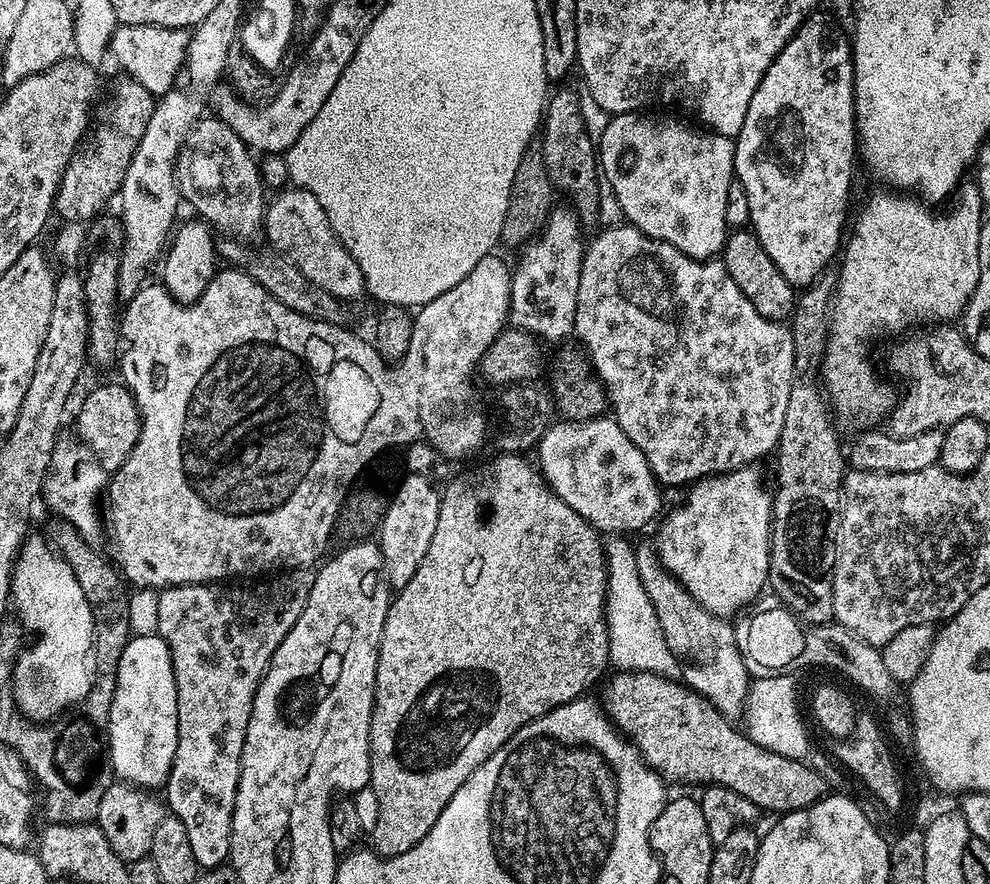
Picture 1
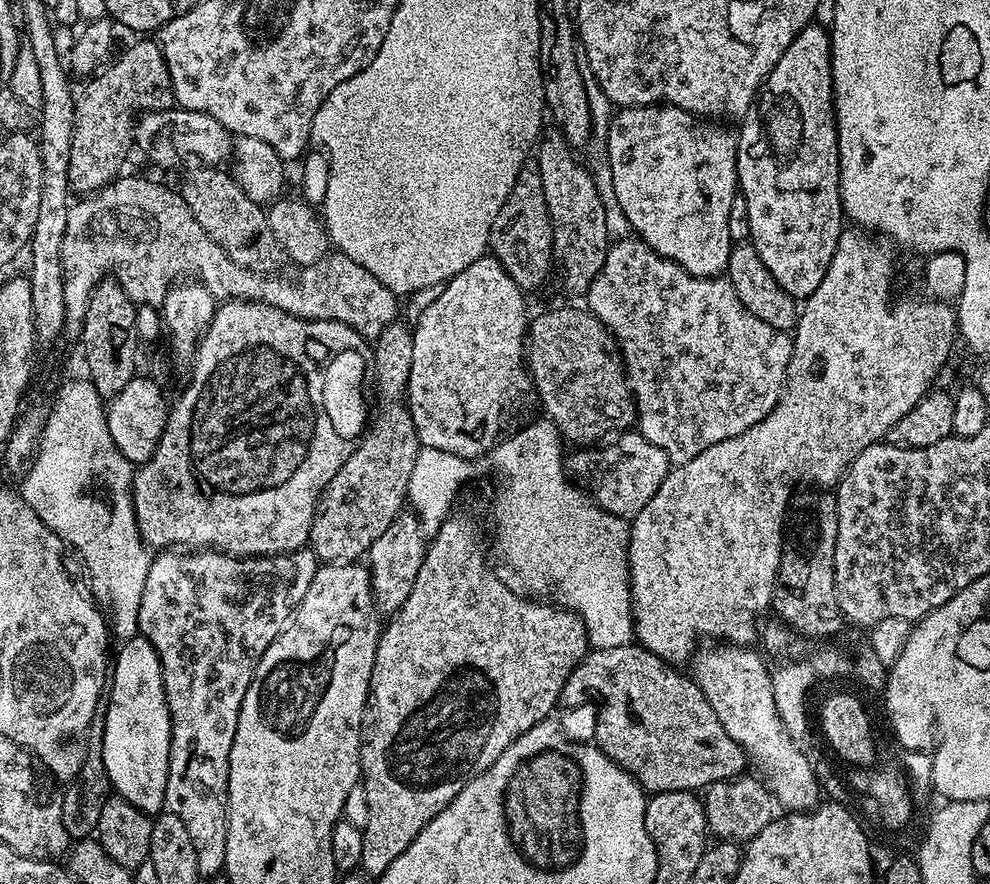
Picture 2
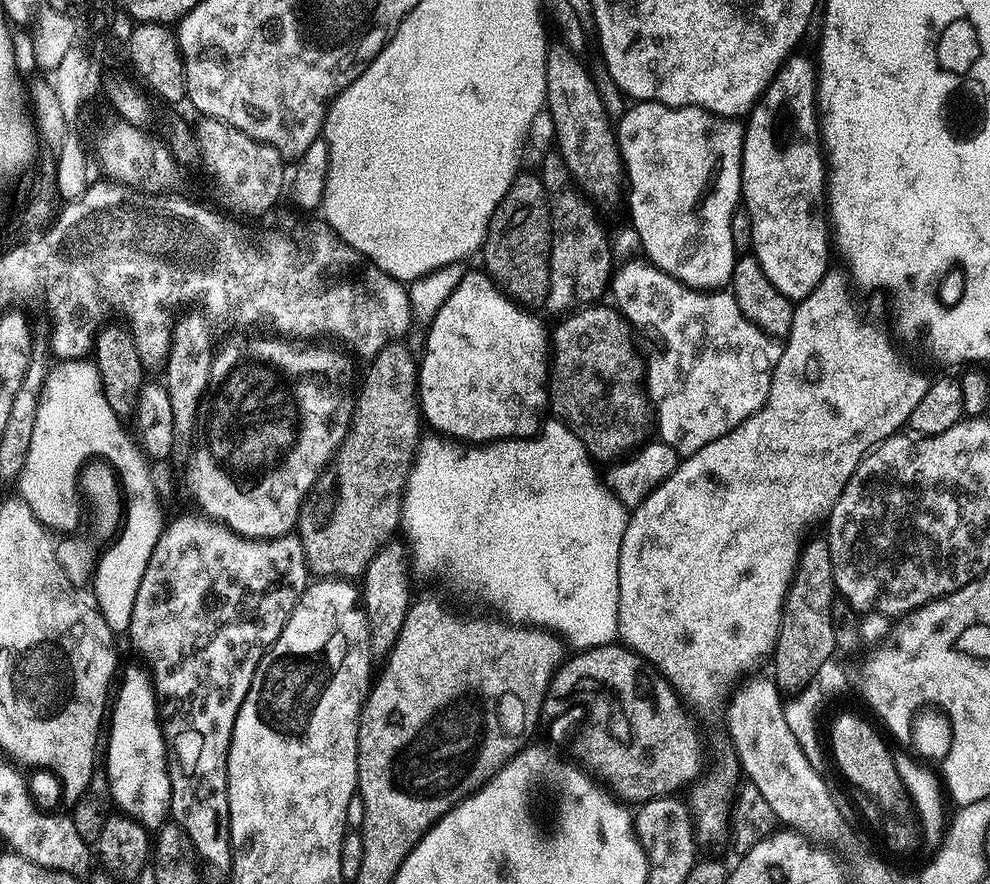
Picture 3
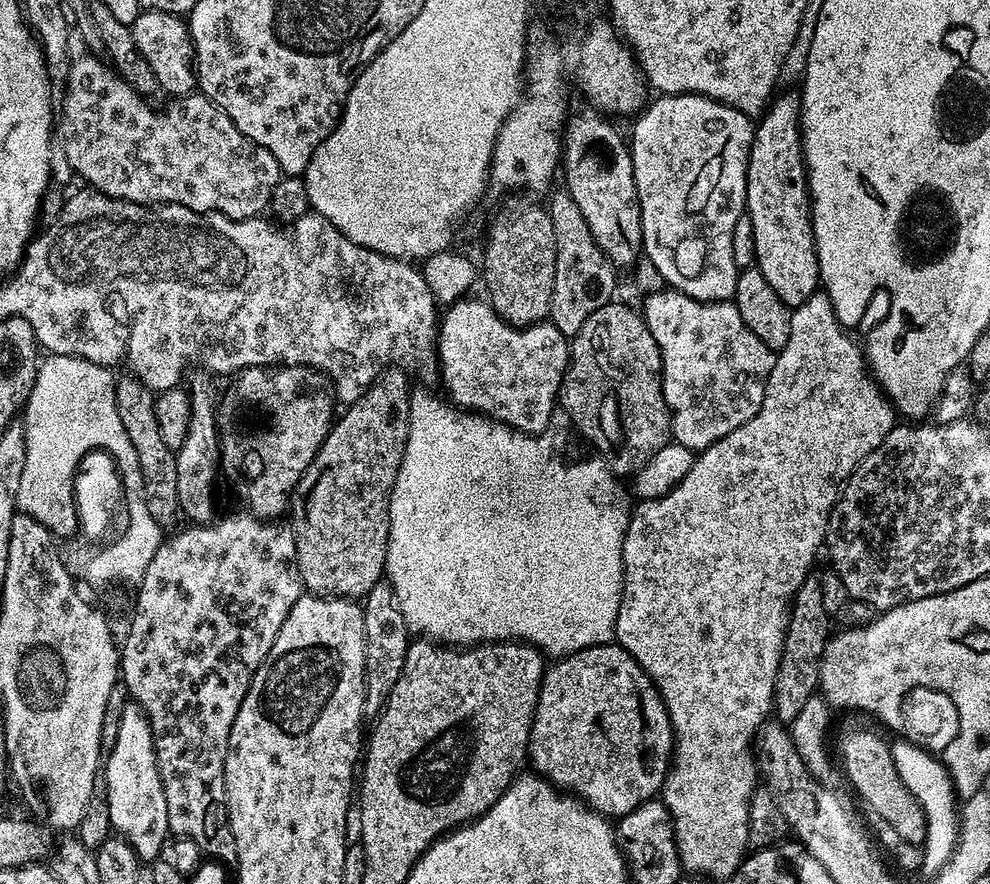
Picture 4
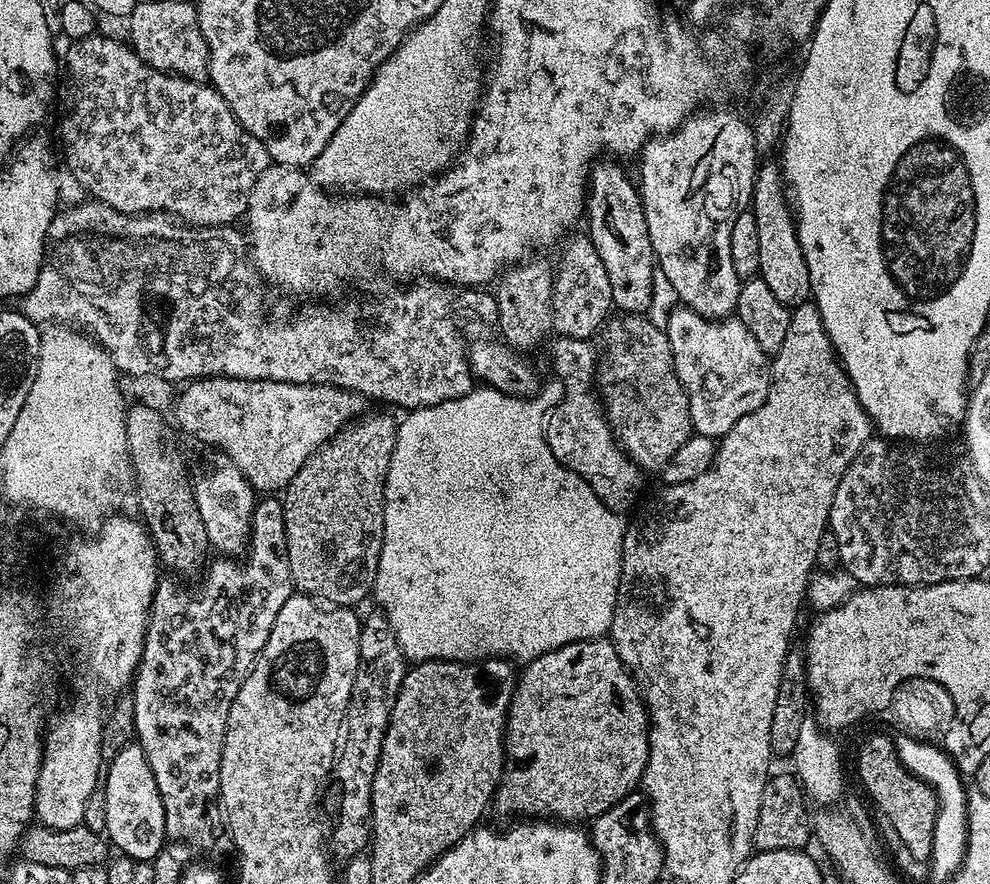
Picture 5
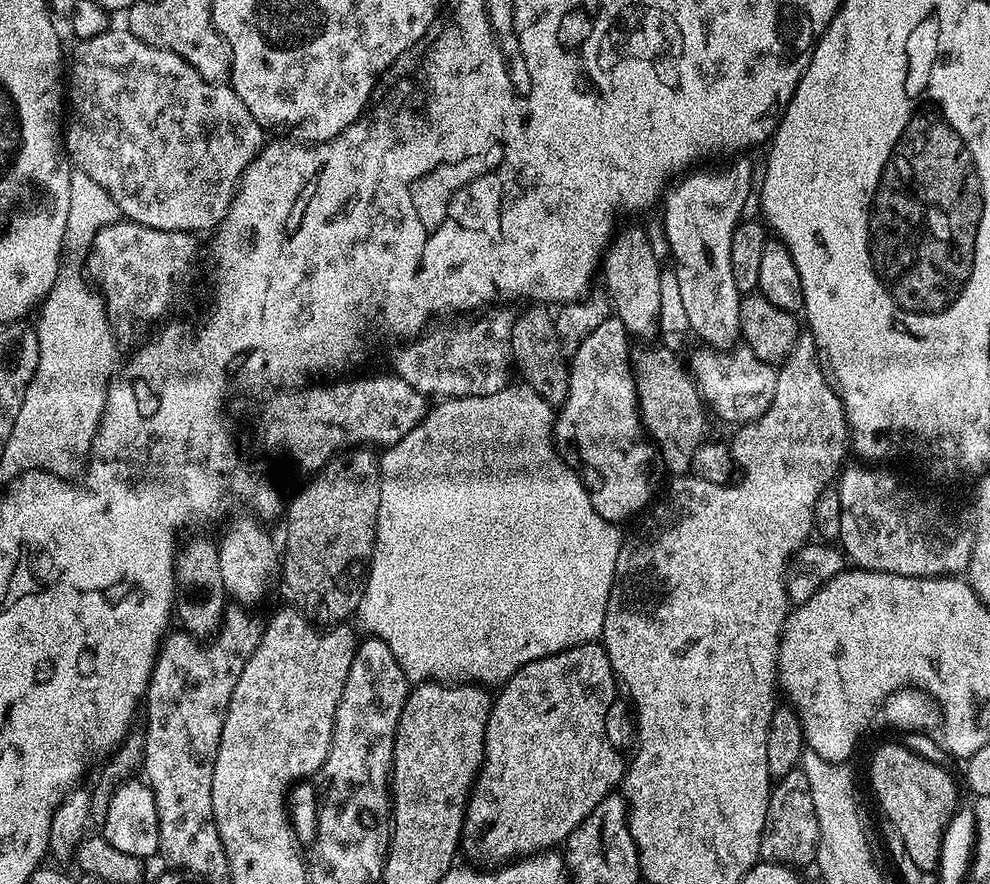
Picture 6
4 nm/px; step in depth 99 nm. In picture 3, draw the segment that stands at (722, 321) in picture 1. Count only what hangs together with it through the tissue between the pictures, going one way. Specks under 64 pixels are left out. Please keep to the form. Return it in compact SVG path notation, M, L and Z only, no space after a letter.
M639 259L632 260L629 264L622 265L621 268L619 265L615 269L610 281L610 296L616 299L614 301L615 307L623 314L633 329L641 337L644 335L652 343L652 353L647 353L646 356L646 387L648 399L651 400L654 409L654 420L658 425L658 432L660 428L659 439L679 452L681 457L693 456L698 450L702 450L702 446L714 442L714 438L722 438L727 432L734 430L742 422L746 422L746 418L754 415L766 402L766 398L770 394L770 382L774 374L774 366L778 366L782 344L779 339L767 336L765 332L758 330L758 326L754 326L754 322L750 322L746 318L746 314L742 314L742 310L738 310L738 302L732 296L731 291L692 288L689 284L683 284L681 280L676 280L670 274L666 274L647 259Z

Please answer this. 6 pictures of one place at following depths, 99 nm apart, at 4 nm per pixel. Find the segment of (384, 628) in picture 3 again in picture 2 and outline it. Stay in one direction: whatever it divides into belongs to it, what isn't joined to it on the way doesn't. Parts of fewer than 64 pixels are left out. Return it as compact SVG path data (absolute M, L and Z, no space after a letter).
M412 510L400 512L398 518L390 522L390 527L369 546L366 567L372 576L372 597L377 613L391 618L398 610L402 610L406 598L410 598L414 578L418 578L418 570L422 570L425 551L426 533L420 527L419 516Z

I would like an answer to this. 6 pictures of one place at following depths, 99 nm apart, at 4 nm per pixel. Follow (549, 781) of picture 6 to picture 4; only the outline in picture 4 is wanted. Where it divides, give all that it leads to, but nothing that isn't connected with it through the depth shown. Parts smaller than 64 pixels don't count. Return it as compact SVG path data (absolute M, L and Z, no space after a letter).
M615 642L595 644L549 663L544 669L527 759L545 780L584 801L601 816L619 818L663 789L672 762L672 723L659 690L636 659Z

